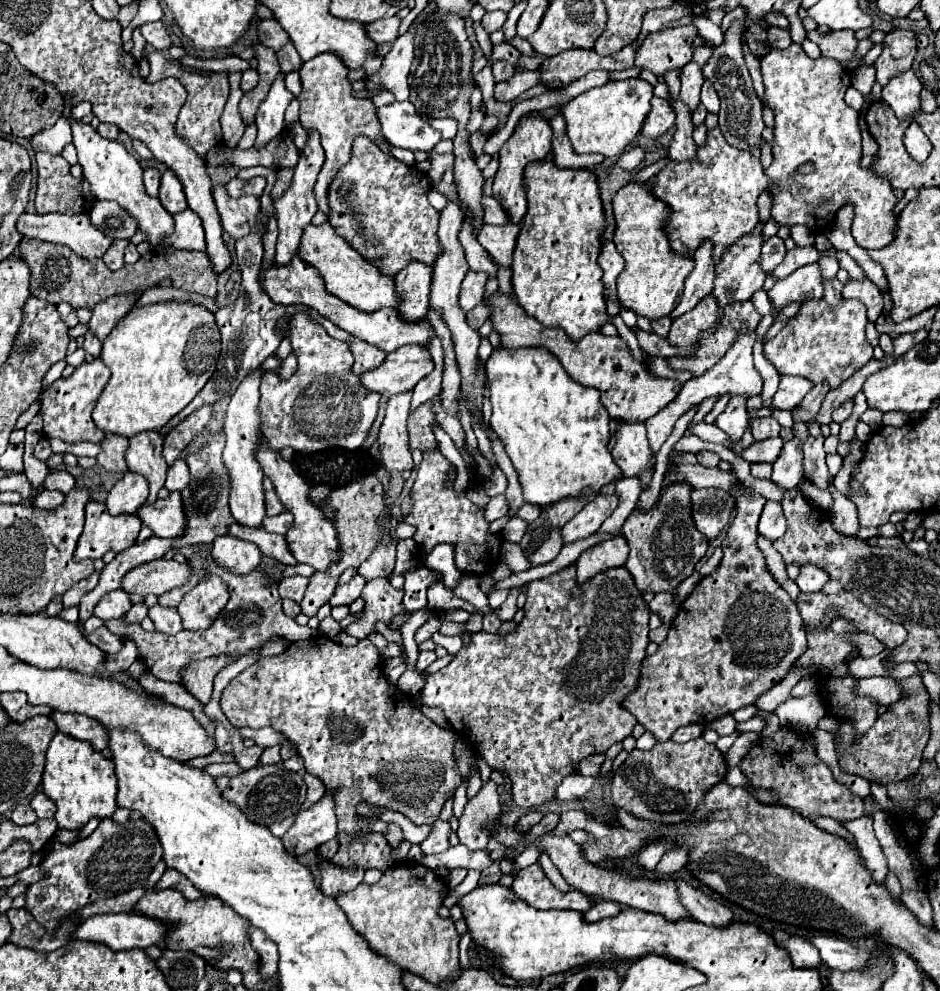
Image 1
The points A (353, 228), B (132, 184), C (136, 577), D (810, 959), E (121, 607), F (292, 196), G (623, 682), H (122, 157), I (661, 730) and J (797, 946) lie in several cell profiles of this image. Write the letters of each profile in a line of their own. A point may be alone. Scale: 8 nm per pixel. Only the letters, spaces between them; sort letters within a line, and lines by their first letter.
A
B H
C
D J
E
F
G
I

